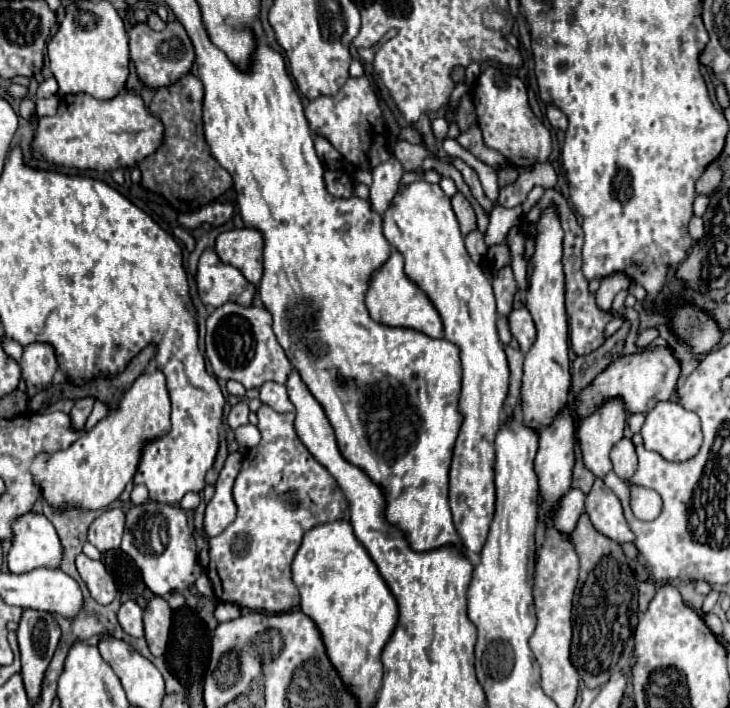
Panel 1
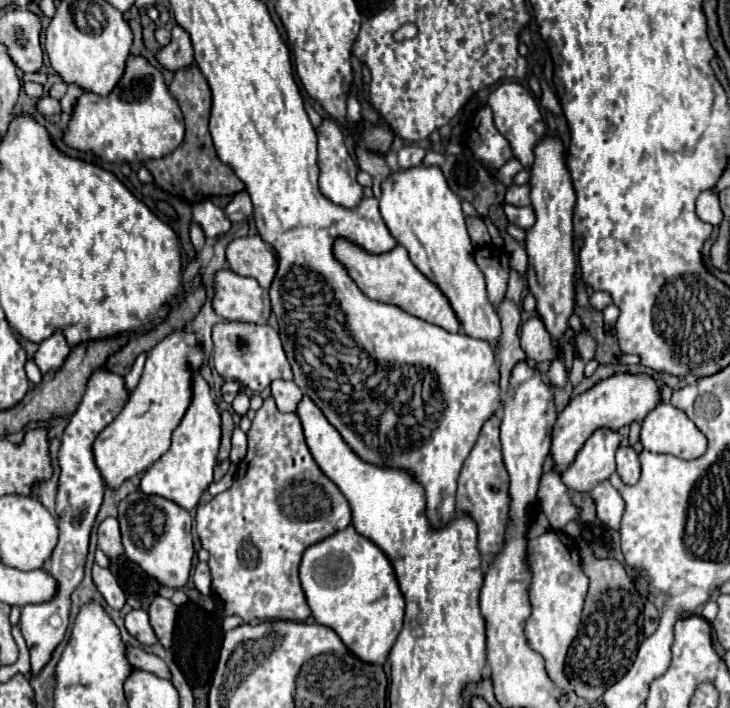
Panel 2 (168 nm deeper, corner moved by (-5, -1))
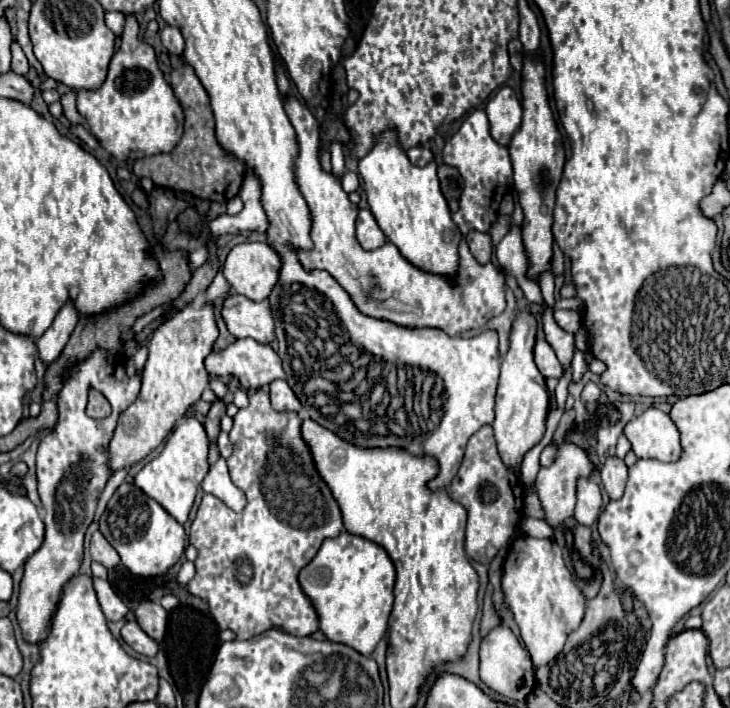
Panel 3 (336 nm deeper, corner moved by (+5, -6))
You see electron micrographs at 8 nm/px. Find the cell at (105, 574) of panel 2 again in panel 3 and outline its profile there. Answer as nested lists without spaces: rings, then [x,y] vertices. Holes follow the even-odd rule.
[[[92,578],[94,580],[94,590],[98,594],[98,602],[102,606],[102,612],[108,620],[122,620],[128,612],[126,604],[116,596],[116,592],[112,590],[112,586],[108,584],[108,580],[102,578]]]

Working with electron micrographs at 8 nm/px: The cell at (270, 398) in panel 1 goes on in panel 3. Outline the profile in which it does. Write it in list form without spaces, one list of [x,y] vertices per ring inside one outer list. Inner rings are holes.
[[[276,380],[270,384],[270,400],[276,412],[300,412],[302,408],[286,380]]]

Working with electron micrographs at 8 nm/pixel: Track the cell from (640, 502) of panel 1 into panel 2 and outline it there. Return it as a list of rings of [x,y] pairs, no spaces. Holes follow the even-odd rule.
[[[620,447],[616,451],[616,463],[618,463],[616,473],[620,475],[620,479],[626,485],[636,485],[640,477],[640,461],[636,451],[632,447]]]

